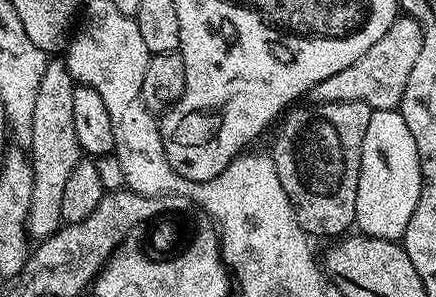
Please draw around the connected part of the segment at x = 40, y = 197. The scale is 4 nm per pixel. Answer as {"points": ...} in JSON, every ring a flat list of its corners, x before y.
{"points":[[64,62,47,63,35,100,35,117,31,117,31,141,27,151,33,161,31,209,27,217,29,238,33,241,45,240,62,228,63,192,75,165,83,158,81,146,75,137,75,112,72,107,74,86,75,80]]}

